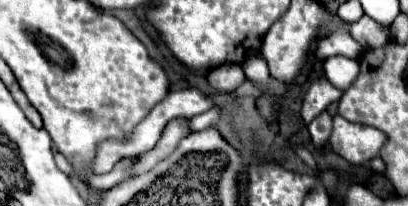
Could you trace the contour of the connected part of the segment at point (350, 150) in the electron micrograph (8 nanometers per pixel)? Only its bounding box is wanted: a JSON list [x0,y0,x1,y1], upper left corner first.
[328,116,386,164]

